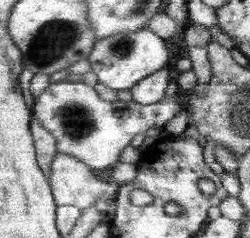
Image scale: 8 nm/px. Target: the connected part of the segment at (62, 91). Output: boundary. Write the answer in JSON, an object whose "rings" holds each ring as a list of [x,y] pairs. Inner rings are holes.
{"rings":[[[58,81],[52,83],[33,103],[33,116],[57,140],[60,153],[78,157],[97,173],[105,175],[106,169],[113,169],[119,162],[124,148],[128,148],[134,136],[152,130],[163,129],[178,112],[187,105],[180,104],[175,95],[166,96],[154,104],[140,104],[138,101],[124,102],[103,100],[92,86],[82,82]]]}

